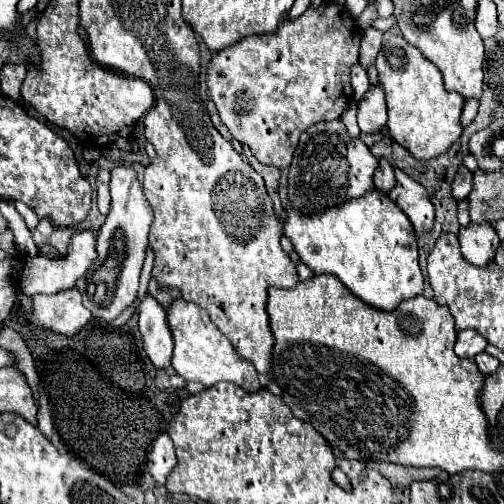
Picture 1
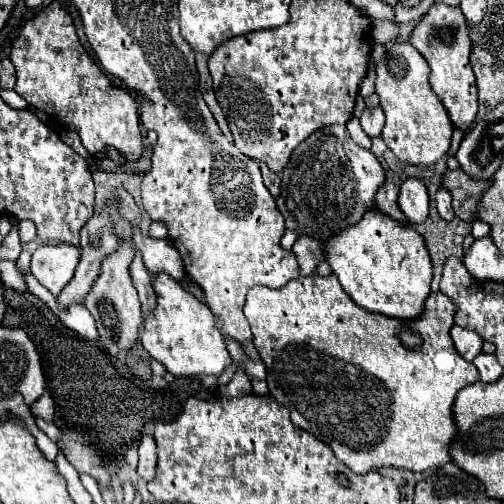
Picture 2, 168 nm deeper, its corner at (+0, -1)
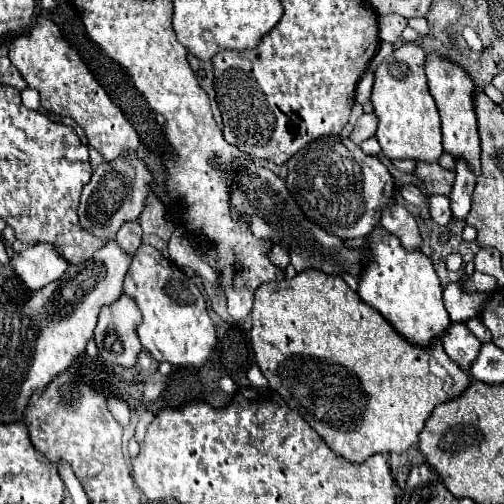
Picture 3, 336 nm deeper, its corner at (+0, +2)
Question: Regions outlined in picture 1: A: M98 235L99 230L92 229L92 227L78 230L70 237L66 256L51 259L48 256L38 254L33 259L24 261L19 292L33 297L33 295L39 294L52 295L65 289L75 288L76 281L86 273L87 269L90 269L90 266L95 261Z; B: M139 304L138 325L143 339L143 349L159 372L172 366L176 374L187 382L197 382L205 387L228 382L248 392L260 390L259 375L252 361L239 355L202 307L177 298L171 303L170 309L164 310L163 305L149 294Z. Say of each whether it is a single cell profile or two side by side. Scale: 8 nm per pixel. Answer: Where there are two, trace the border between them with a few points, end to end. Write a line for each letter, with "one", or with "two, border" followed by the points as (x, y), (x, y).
A: one
B: two, border (167, 310), (166, 320), (173, 339), (171, 365)

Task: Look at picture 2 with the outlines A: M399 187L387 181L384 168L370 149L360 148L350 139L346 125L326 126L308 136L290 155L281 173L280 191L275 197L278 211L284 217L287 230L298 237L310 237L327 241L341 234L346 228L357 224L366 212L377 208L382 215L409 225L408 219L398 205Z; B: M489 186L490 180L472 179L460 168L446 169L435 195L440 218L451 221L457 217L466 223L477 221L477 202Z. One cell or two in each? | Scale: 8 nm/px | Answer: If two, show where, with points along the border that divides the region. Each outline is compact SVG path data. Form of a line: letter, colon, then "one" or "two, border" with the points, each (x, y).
A: two, border (387, 181), (375, 194), (375, 206)
B: two, border (439, 187), (444, 187), (449, 193), (450, 205), (455, 216)

